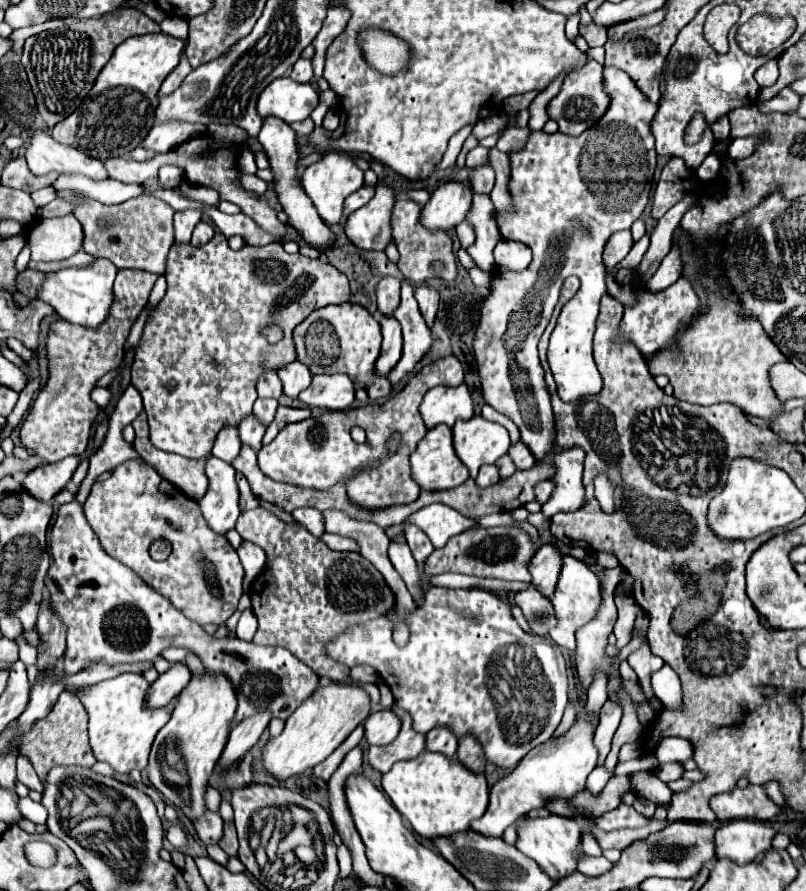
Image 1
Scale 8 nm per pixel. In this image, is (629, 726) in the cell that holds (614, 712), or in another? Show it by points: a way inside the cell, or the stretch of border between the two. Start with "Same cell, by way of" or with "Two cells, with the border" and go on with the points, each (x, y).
Two cells, with the border (604, 766), (605, 760), (611, 751), (612, 739), (621, 722), (622, 709)

